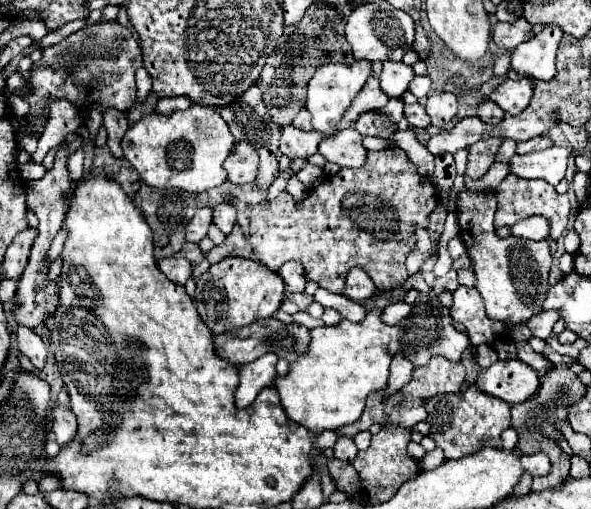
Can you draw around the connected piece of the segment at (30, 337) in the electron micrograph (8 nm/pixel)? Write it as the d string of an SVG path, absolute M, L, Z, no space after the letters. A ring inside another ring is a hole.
M18 326L18 332L16 332L16 340L18 340L18 346L22 350L22 354L38 368L42 370L46 366L46 358L48 358L48 346L44 344L44 340L30 328L26 326Z

